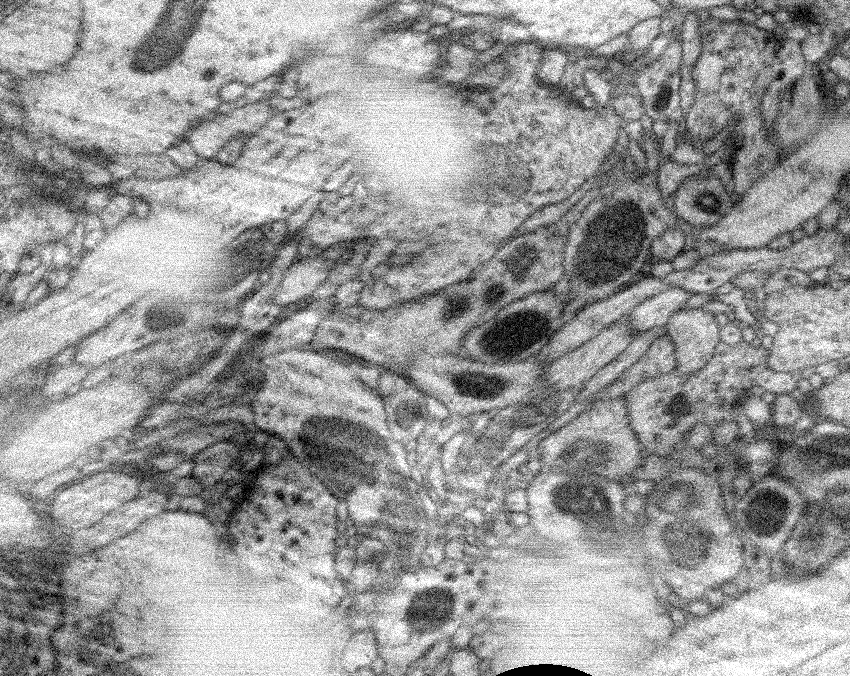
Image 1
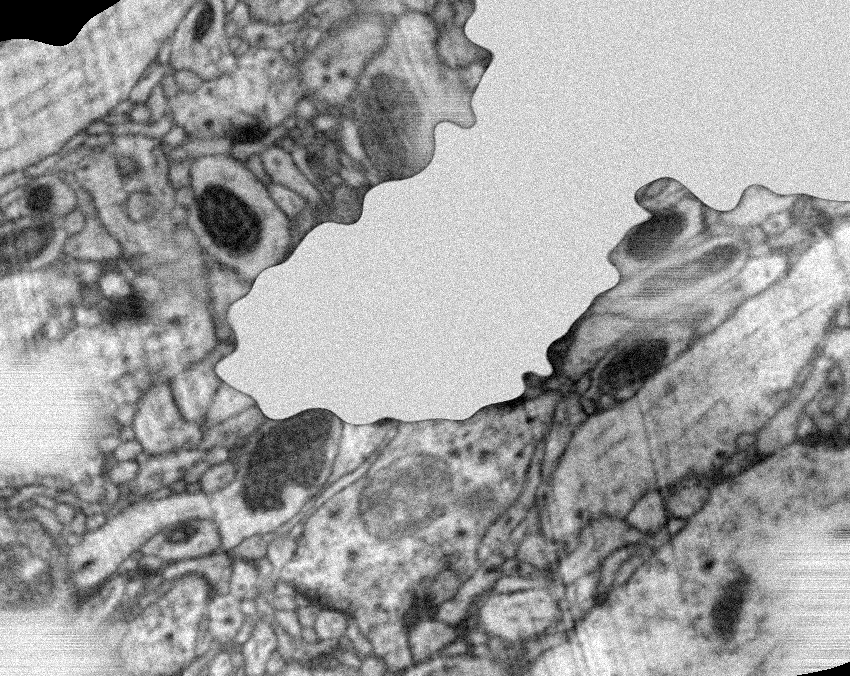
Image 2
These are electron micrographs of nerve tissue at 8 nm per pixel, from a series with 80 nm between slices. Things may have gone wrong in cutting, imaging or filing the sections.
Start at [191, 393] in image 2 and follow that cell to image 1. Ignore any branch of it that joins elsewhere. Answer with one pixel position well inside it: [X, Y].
[656, 361]

